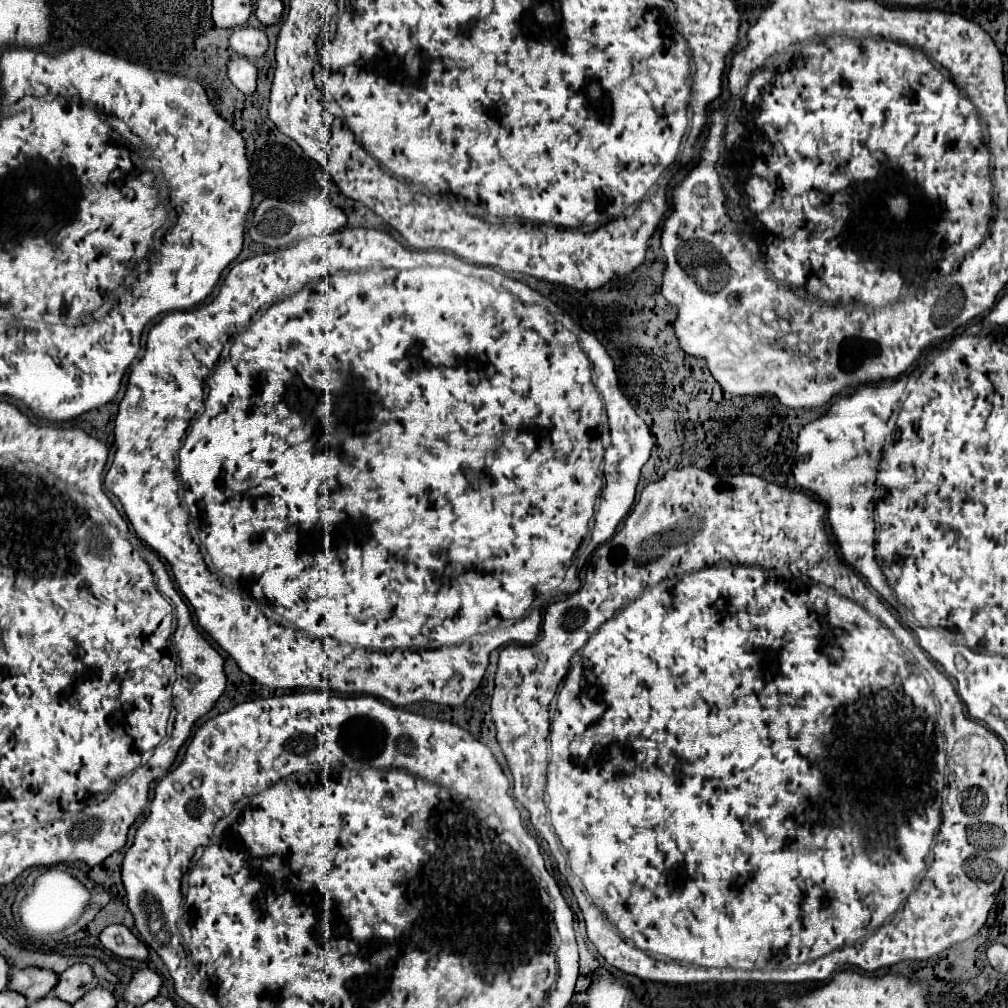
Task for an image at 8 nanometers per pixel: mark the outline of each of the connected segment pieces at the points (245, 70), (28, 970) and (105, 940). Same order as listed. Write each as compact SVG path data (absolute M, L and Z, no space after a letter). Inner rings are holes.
M235 57L229 61L229 79L231 83L243 91L245 95L255 93L257 87L257 69L253 63L249 63L245 57Z
M25 967L25 969L13 969L9 989L19 991L27 997L27 1001L39 1001L41 997L49 995L59 981L59 975L49 969L39 967Z
M121 923L115 925L107 925L101 935L101 945L105 947L105 951L113 953L115 957L129 957L129 959L147 959L149 949L145 947L145 943L141 939L137 939L133 935L133 931Z

